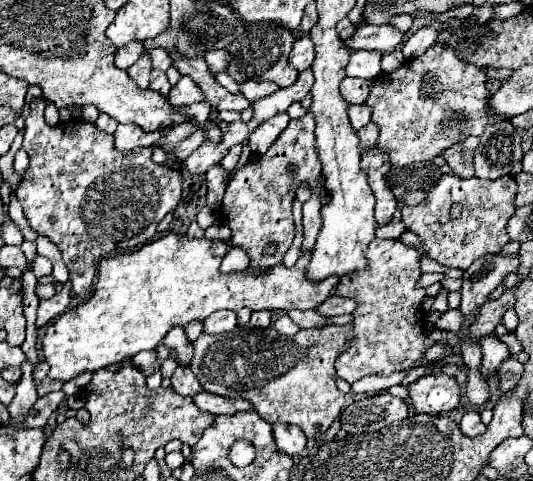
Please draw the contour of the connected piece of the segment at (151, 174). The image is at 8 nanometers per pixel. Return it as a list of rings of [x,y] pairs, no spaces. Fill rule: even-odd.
[[[45,99],[31,101],[31,113],[25,119],[25,137],[23,149],[31,159],[29,169],[23,175],[23,181],[17,189],[17,199],[21,201],[23,215],[29,221],[29,227],[35,233],[45,235],[55,243],[63,255],[63,261],[69,269],[71,287],[77,297],[87,297],[91,293],[97,267],[105,257],[113,257],[123,251],[133,251],[143,247],[153,235],[159,221],[171,213],[181,201],[181,171],[161,167],[153,163],[153,151],[149,147],[133,151],[117,151],[113,147],[113,135],[103,133],[95,125],[83,121],[69,121],[57,127],[51,127],[43,119]]]

